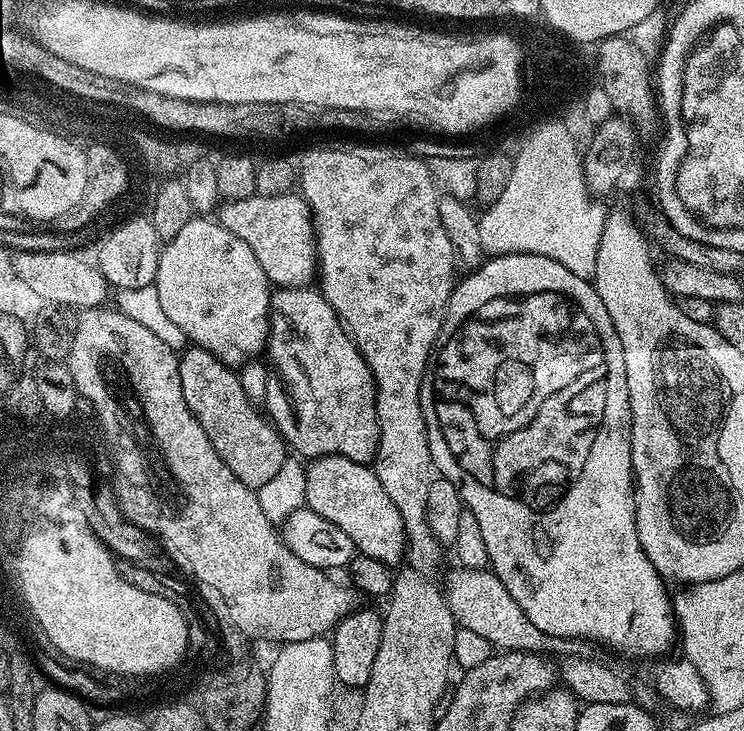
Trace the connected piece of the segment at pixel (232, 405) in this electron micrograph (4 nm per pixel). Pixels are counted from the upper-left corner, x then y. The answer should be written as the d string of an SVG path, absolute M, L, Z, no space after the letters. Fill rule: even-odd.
M185 347L179 353L178 361L182 398L186 398L186 406L192 411L194 418L198 418L202 430L206 430L206 438L210 438L210 446L214 446L218 458L222 458L222 462L226 462L226 466L234 470L234 478L246 482L248 488L258 489L266 485L266 482L281 470L286 459L286 445L280 433L266 419L265 413L246 398L239 375L205 348Z

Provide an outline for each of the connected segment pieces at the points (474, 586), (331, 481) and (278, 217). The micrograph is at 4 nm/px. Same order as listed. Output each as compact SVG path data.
M455 567L444 582L447 604L460 628L479 634L495 649L536 653L536 626L491 569Z
M341 456L315 457L306 468L305 503L315 513L321 514L327 521L341 527L361 555L378 558L391 568L397 567L403 561L405 527L402 526L401 512L386 495L386 490L382 490L382 482L378 482L375 471L368 464L359 464Z
M298 194L283 196L247 196L244 200L230 200L218 208L218 222L230 234L242 238L258 260L269 285L276 288L302 288L313 283L317 275L316 234L303 197Z

